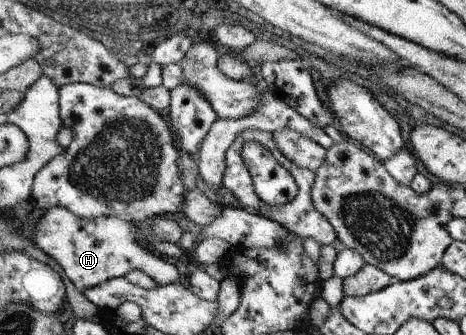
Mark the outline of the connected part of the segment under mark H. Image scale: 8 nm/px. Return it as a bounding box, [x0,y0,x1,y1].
[38,207,179,294]

